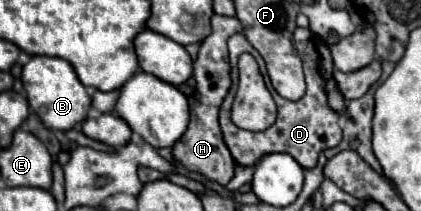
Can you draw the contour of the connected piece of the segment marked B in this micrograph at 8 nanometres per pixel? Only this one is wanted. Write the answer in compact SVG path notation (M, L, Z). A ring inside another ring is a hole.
M31 56L29 62L23 66L21 80L23 80L31 108L47 128L71 130L75 124L87 118L91 96L87 94L87 88L79 82L73 66L67 60L49 58L49 56Z

